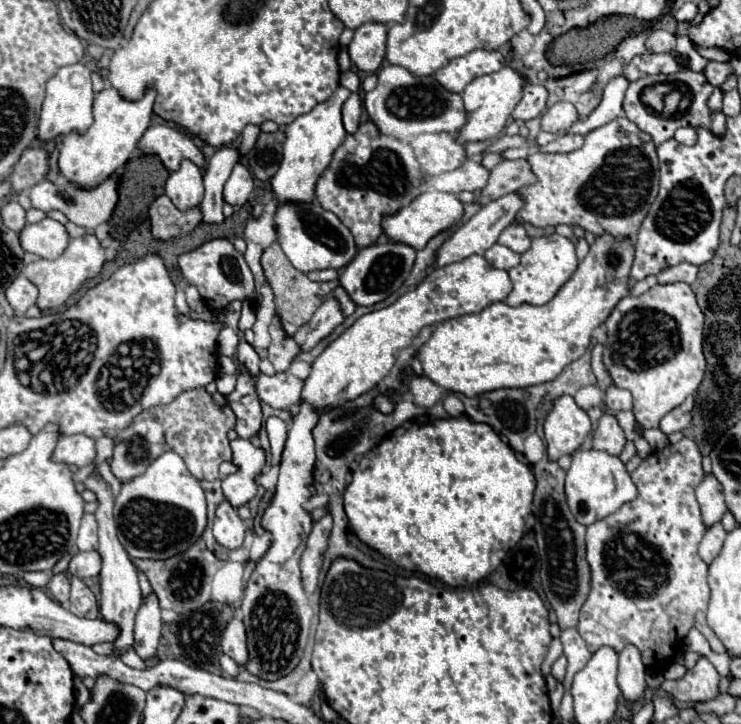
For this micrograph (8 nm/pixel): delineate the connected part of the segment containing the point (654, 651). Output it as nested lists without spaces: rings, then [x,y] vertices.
[[[683,437],[679,443],[651,453],[631,473],[633,483],[639,487],[637,499],[625,503],[613,515],[587,527],[585,543],[587,563],[591,567],[591,591],[579,611],[577,631],[585,639],[591,653],[605,645],[617,653],[621,653],[625,645],[635,645],[641,651],[645,667],[663,673],[679,649],[677,643],[683,641],[691,627],[697,627],[705,635],[715,653],[725,653],[723,643],[705,621],[709,601],[707,565],[697,555],[697,545],[705,533],[705,525],[695,499],[695,489],[703,477],[705,473],[701,469],[701,453],[691,439]]]

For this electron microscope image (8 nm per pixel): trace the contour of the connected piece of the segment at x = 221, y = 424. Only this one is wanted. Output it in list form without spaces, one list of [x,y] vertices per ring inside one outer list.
[[[203,387],[189,389],[167,405],[141,411],[131,421],[131,425],[115,437],[111,471],[121,483],[127,483],[133,477],[145,473],[149,463],[153,463],[161,453],[175,451],[183,457],[193,477],[207,481],[219,479],[219,465],[223,461],[231,461],[227,433],[233,427],[235,427],[235,415],[229,405],[217,407],[211,395]]]

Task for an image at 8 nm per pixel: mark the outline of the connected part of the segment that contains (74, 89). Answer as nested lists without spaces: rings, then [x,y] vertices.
[[[75,63],[69,67],[61,67],[53,79],[47,83],[47,95],[43,101],[43,109],[39,115],[39,133],[41,141],[53,141],[59,135],[69,135],[71,131],[85,133],[93,123],[91,115],[93,107],[93,91],[91,91],[91,71],[83,63]]]

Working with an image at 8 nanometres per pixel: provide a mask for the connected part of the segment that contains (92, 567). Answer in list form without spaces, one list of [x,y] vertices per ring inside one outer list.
[[[87,551],[87,553],[77,553],[69,561],[69,573],[73,577],[85,579],[85,577],[97,577],[101,571],[101,557],[97,551]]]

